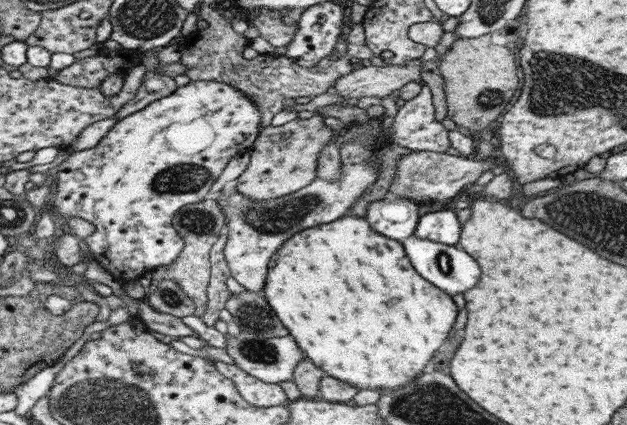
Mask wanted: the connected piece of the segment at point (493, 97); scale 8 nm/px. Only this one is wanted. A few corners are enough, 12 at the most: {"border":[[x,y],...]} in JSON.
{"border":[[485,34],[437,62],[446,117],[495,127],[518,85],[514,55]]}

